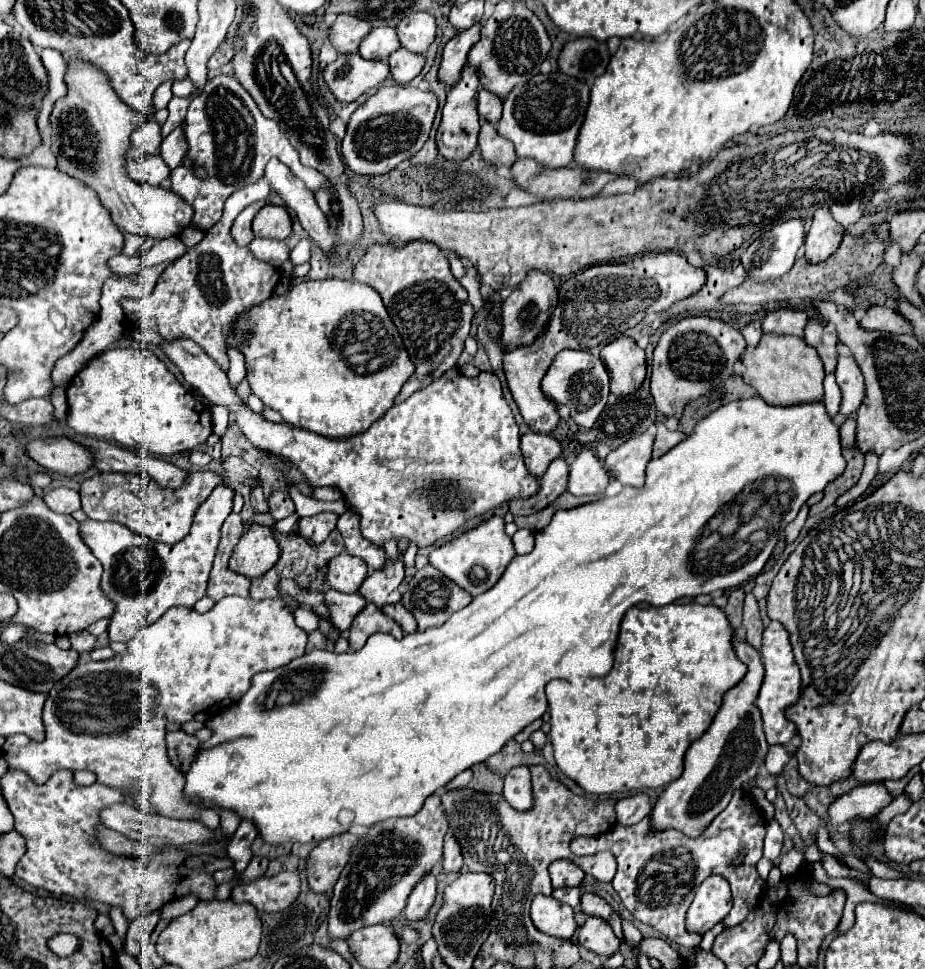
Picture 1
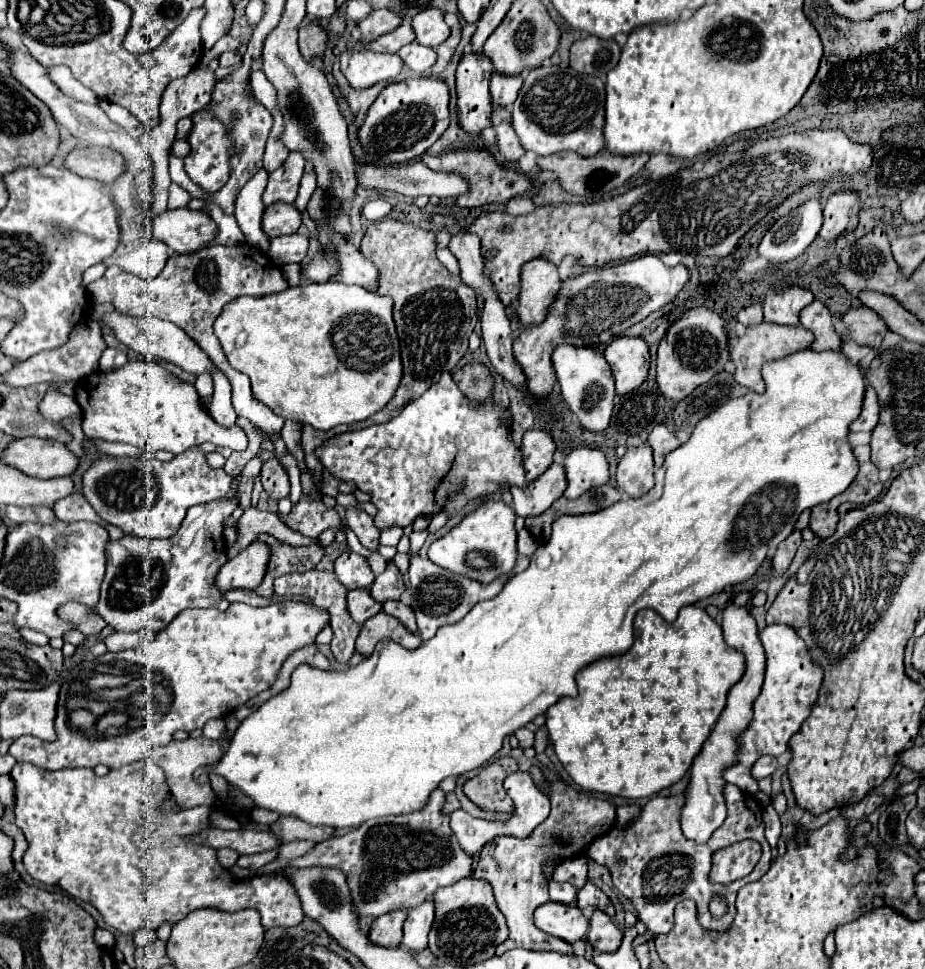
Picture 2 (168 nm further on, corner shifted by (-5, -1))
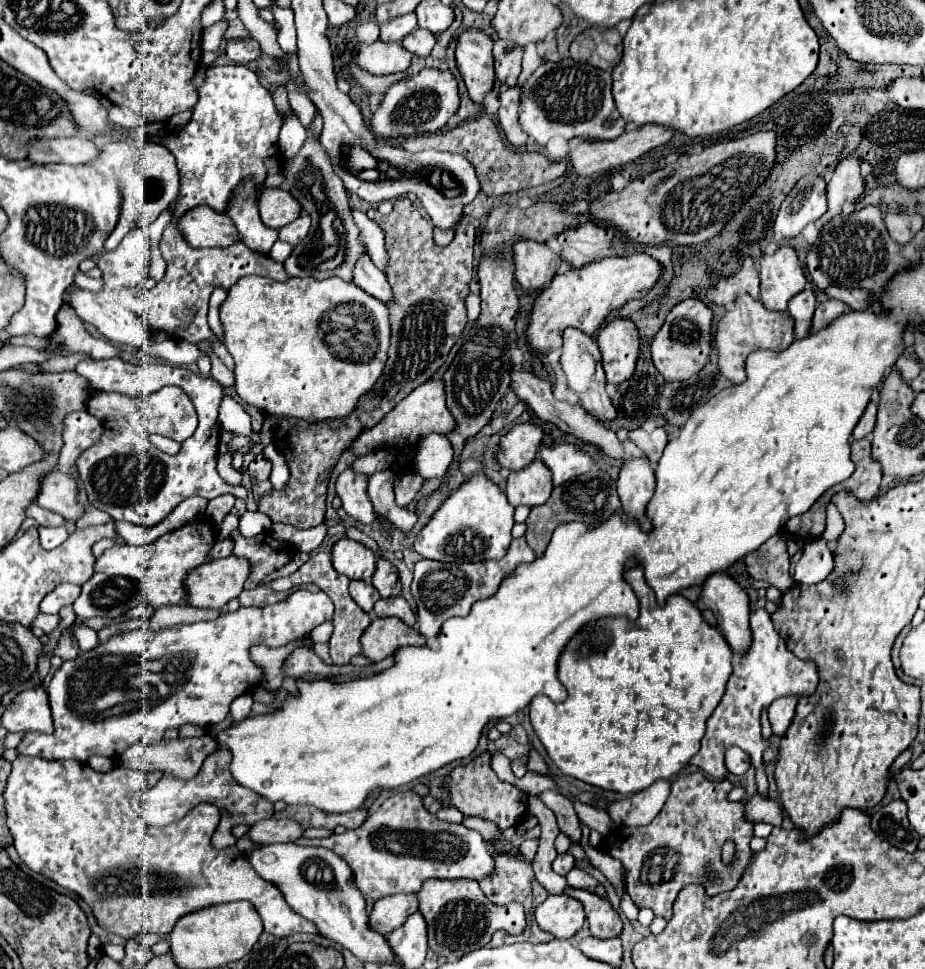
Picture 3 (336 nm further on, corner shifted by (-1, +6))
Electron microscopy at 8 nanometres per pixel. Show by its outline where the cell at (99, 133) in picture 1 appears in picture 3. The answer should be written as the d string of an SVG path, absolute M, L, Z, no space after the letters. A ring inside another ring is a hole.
M207 206L189 210L181 218L179 230L193 248L209 248L209 246L227 248L241 240L233 220L225 212L221 214Z

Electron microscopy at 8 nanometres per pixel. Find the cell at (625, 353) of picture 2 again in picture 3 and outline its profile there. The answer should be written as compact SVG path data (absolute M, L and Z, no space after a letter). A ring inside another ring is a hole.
M615 318L599 330L597 344L603 354L607 384L617 386L625 382L633 374L639 356L637 326L627 318Z

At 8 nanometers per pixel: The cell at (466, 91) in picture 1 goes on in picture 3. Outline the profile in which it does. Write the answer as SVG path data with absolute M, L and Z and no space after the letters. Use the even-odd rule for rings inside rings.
M479 28L465 30L455 48L459 72L467 84L469 96L473 102L483 102L485 94L495 84L493 68L493 38Z

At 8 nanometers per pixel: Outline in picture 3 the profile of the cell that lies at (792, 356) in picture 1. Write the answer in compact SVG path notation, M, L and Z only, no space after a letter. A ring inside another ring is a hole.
M743 294L735 300L735 308L725 312L725 316L719 320L715 336L713 336L713 344L719 354L719 370L727 380L731 380L735 384L741 384L745 380L743 366L745 366L745 358L749 356L749 352L763 350L763 348L781 352L781 350L789 348L793 340L795 340L793 318L787 312L767 310L761 300L755 300L749 294Z

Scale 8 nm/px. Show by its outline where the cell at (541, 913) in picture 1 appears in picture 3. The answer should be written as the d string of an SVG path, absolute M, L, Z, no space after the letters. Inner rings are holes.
M567 894L549 896L535 910L535 920L541 930L551 932L555 938L571 938L585 922L583 904Z

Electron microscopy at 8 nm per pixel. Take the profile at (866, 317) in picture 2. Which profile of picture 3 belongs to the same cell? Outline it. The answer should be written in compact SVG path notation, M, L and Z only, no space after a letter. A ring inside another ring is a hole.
M827 300L827 302L819 304L815 310L815 316L813 316L813 324L811 324L809 334L819 332L825 324L833 322L833 318L841 316L841 312L847 312L847 310L849 310L849 306L845 306L843 302L837 302L837 300Z

